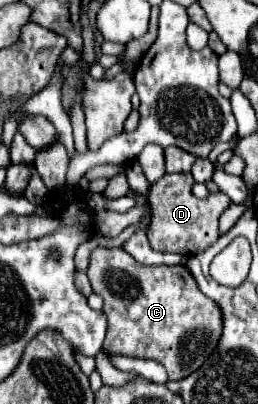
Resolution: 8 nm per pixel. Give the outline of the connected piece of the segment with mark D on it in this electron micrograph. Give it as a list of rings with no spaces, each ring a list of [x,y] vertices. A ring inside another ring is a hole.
[[[174,173],[164,175],[158,183],[150,187],[150,207],[152,223],[148,229],[148,239],[152,249],[170,251],[180,255],[192,255],[216,243],[218,239],[218,217],[228,207],[228,197],[224,193],[212,193],[208,199],[198,199],[192,193],[194,177],[192,173]]]

